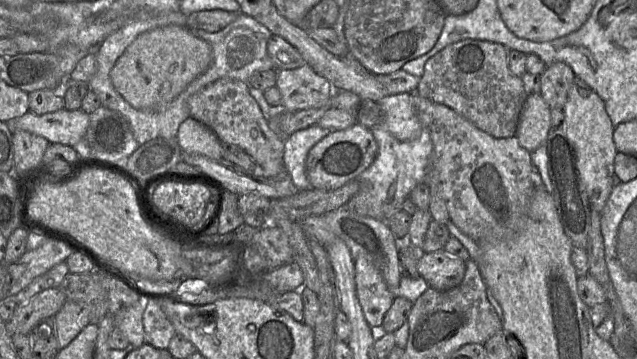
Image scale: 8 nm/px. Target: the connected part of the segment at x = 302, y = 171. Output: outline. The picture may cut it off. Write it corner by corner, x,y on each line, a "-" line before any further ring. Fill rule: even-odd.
315,124
306,129
296,131
284,139
285,168
298,191
312,189
306,175
307,155
310,149
329,133
329,130

